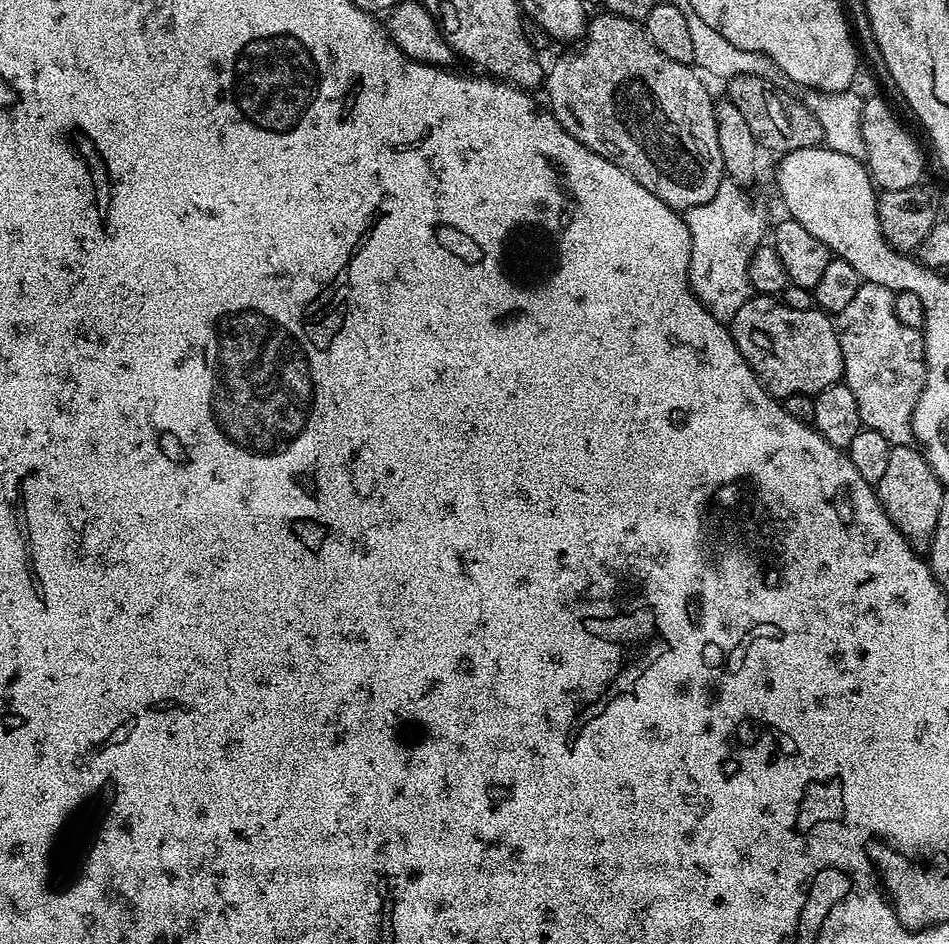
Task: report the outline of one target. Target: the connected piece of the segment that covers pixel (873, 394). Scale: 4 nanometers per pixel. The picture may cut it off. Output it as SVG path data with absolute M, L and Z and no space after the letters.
M876 282L861 283L857 292L854 294L853 300L848 306L839 313L838 319L835 321L834 327L840 338L840 353L844 359L844 370L842 373L843 383L848 385L850 394L854 394L854 402L858 402L858 414L860 415L860 423L863 427L870 430L878 430L878 434L882 434L882 438L886 438L886 442L893 446L898 444L912 444L914 437L912 434L912 415L914 414L921 394L928 382L928 362L924 355L924 338L917 329L903 325L896 317L894 292L888 288L883 288L880 284L872 284Z

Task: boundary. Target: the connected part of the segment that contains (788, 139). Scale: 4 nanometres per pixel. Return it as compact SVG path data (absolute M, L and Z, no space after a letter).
M736 76L727 81L727 99L738 108L739 113L746 118L750 131L759 147L783 154L794 150L821 147L824 139L822 123L805 106L803 99L791 96L780 88L775 88L771 79L758 76Z

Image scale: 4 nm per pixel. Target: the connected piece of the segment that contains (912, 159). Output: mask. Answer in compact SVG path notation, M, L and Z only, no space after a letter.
M883 95L872 96L861 106L861 130L866 144L866 167L877 189L906 190L915 188L924 176L924 156L920 144L904 129L904 124L892 113L893 105Z

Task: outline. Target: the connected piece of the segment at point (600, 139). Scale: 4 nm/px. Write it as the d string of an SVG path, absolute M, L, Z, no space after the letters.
M601 11L601 16L593 15L588 21L586 35L583 37L581 46L577 52L568 52L553 68L549 67L546 72L546 89L548 88L548 104L553 118L558 121L569 137L578 142L582 142L585 148L590 149L594 154L605 156L608 161L619 166L622 170L629 172L639 184L646 186L650 194L654 194L666 206L677 210L687 210L696 204L704 204L711 200L716 192L718 177L716 177L716 166L718 168L718 149L716 141L716 104L712 96L708 93L706 85L700 81L701 73L695 67L674 62L674 58L666 58L658 46L654 46L648 41L648 34L637 21L627 20L621 16L616 16L613 12Z

